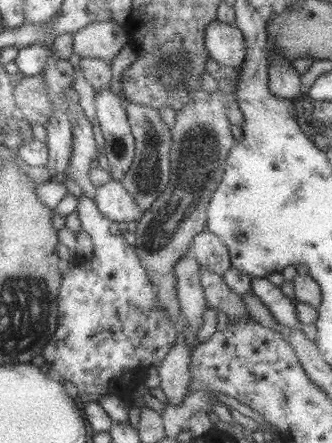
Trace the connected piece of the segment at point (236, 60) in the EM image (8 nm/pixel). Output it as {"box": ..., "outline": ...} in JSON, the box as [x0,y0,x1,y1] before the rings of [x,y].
{"box":[207,18,248,76],"outline":[[[218,18],[208,27],[207,48],[212,59],[225,68],[228,76],[240,73],[248,55],[242,30],[237,25],[222,22]]]}

